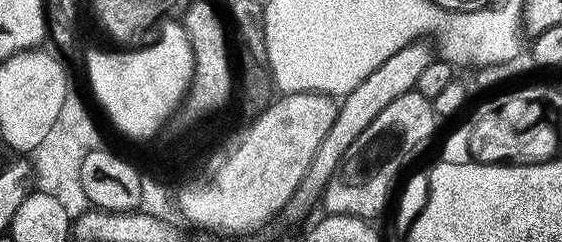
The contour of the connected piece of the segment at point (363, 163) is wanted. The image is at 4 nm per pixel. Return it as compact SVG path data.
M413 90L389 101L389 105L373 117L373 122L363 130L361 137L349 145L339 168L327 182L321 196L324 212L327 215L352 215L358 219L374 220L374 215L386 209L391 190L393 195L404 174L403 167L409 166L426 149L427 142L436 138L435 122L437 116L432 100L426 99L419 91Z

